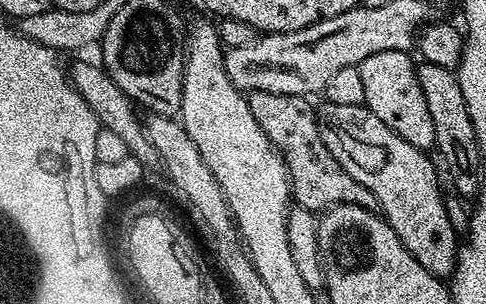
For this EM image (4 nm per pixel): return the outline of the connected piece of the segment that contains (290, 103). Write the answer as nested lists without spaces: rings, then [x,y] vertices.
[[[248,92],[246,98],[249,110],[253,110],[253,118],[257,118],[261,130],[283,158],[290,180],[290,195],[300,209],[319,214],[332,204],[351,202],[359,198],[359,195],[364,195],[364,188],[349,176],[337,162],[337,158],[333,158],[333,154],[326,148],[322,141],[320,121],[315,118],[310,104],[312,101],[308,97]]]

